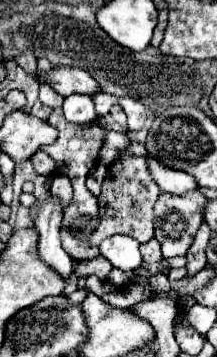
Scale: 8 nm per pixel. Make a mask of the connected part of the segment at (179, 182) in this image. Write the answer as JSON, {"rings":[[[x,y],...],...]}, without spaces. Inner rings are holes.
{"rings":[[[148,157],[148,163],[150,163],[152,177],[156,177],[158,185],[162,187],[162,191],[184,195],[188,191],[196,191],[198,189],[198,183],[196,183],[196,179],[192,175],[188,175],[184,171],[170,169],[170,167],[158,163],[156,159],[150,159],[150,157]]]}

